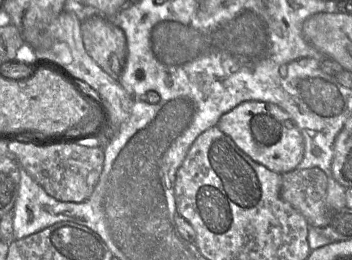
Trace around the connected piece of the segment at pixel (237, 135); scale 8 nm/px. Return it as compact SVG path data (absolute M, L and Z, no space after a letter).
M263 101L242 102L223 114L216 127L253 161L275 173L292 171L303 159L303 136L290 114L276 104Z

